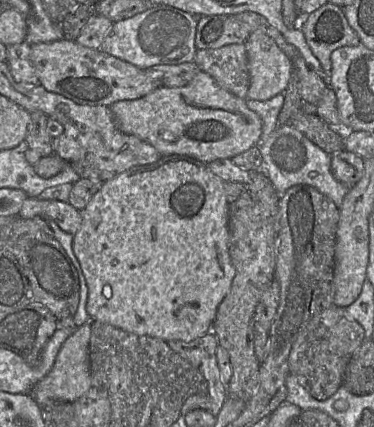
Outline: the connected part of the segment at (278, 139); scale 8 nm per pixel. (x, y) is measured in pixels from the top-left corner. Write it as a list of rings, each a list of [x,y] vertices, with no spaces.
[[[285,93],[260,101],[247,99],[247,106],[262,120],[262,134],[259,147],[263,158],[263,173],[271,180],[279,194],[297,185],[309,185],[331,199],[340,209],[344,197],[351,187],[338,181],[331,171],[332,155],[312,143],[291,124],[278,125],[278,117],[285,100]]]

